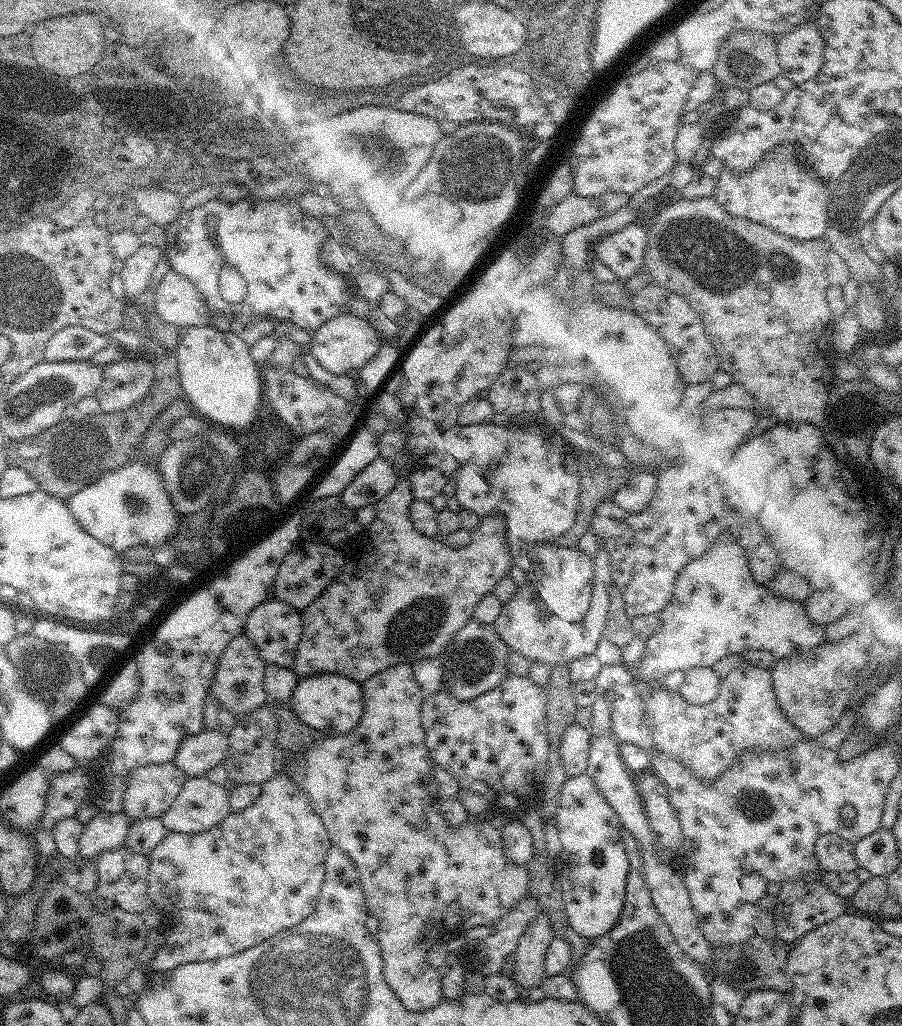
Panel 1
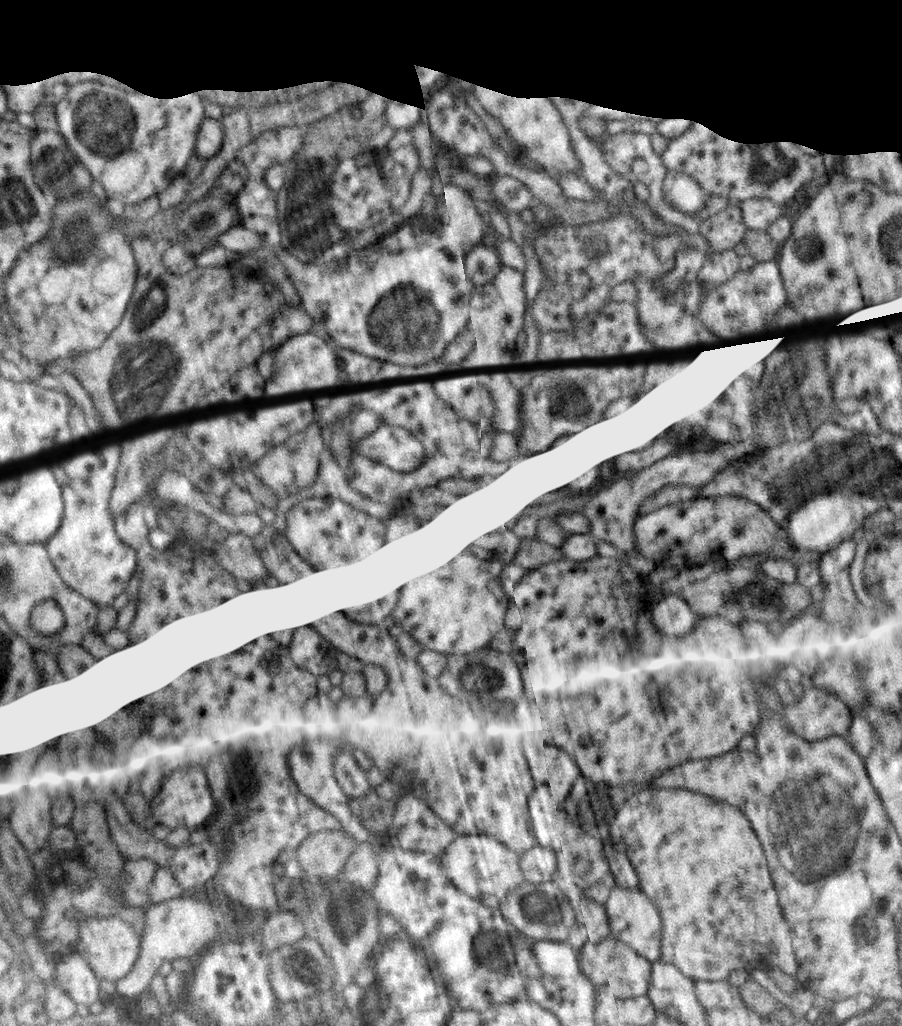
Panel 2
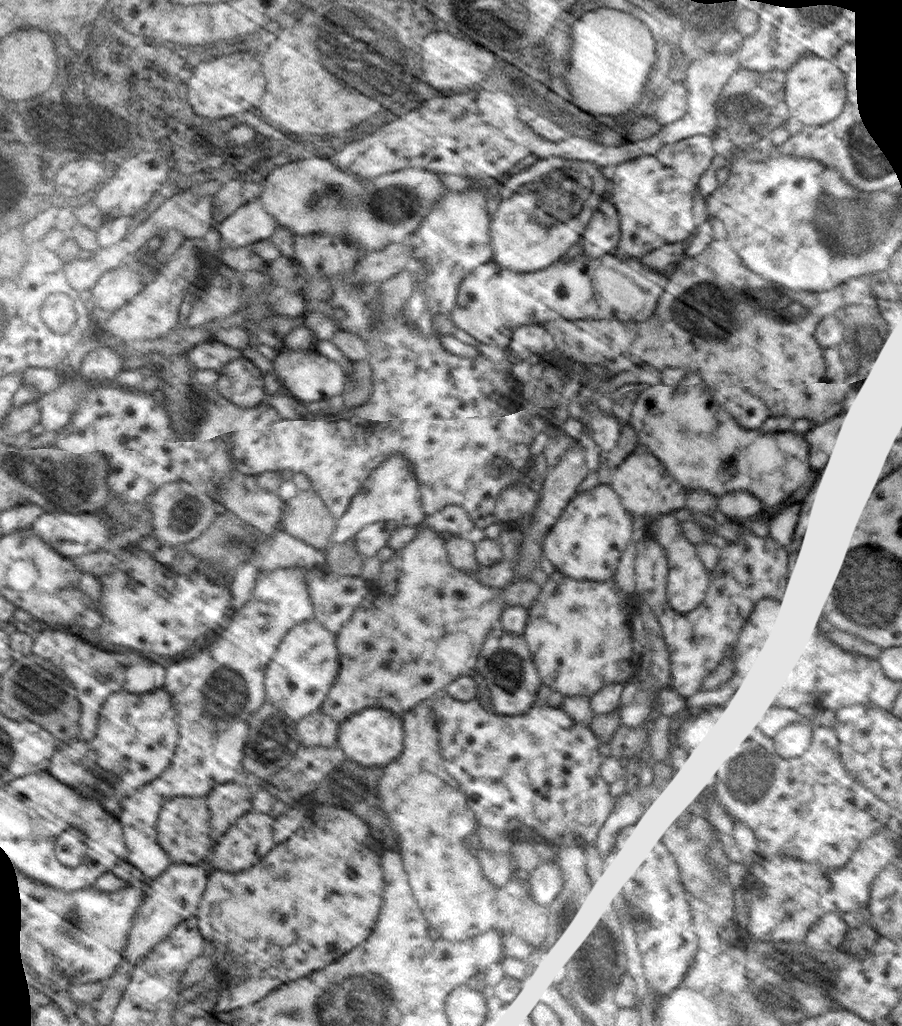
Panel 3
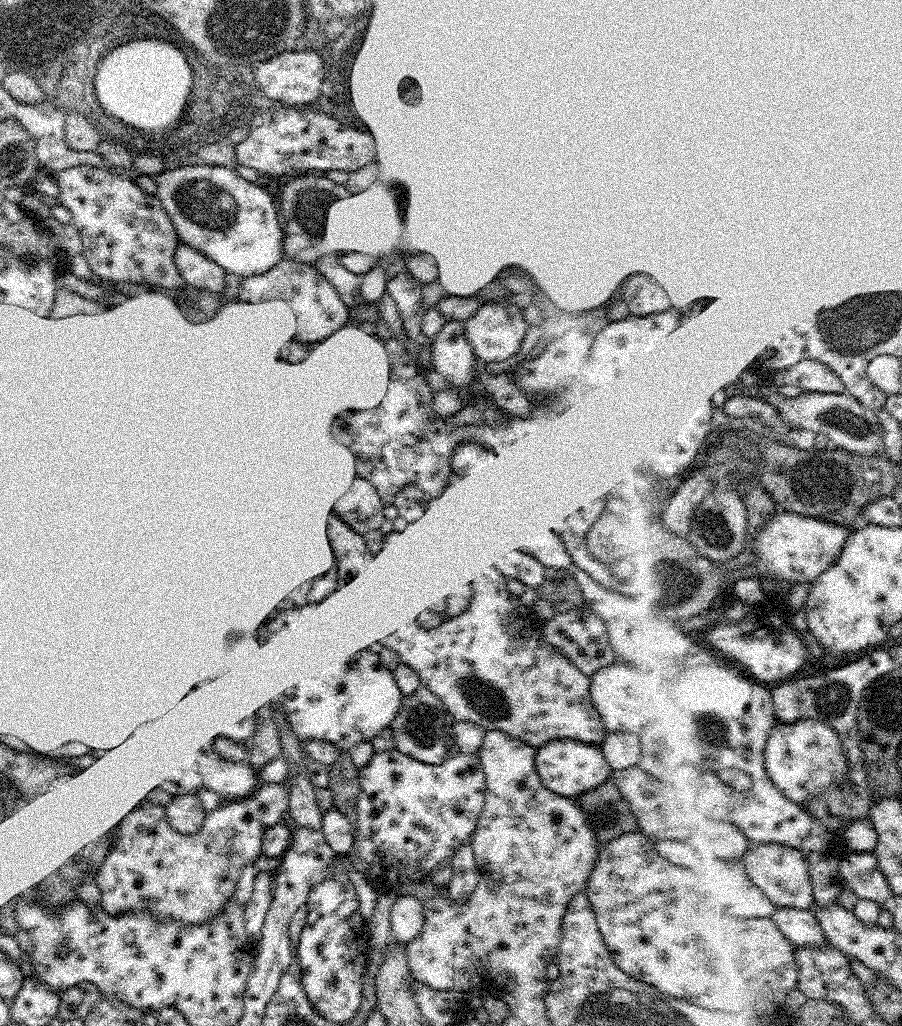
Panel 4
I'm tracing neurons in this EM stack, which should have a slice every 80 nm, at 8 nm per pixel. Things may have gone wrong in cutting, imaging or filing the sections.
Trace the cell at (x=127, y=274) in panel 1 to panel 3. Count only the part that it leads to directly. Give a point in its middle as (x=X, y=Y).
(x=114, y=288)

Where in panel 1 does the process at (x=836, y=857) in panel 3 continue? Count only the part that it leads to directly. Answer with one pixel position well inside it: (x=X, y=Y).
(x=707, y=739)

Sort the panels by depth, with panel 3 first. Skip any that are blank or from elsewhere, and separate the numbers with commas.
3, 2, 4, 1

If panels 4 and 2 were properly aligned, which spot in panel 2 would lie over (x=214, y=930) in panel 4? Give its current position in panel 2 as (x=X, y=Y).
(x=648, y=374)

